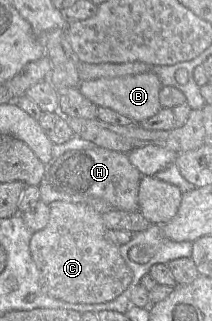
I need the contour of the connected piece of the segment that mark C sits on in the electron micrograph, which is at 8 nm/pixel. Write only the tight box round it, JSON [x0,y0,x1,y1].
[30,200,133,304]

